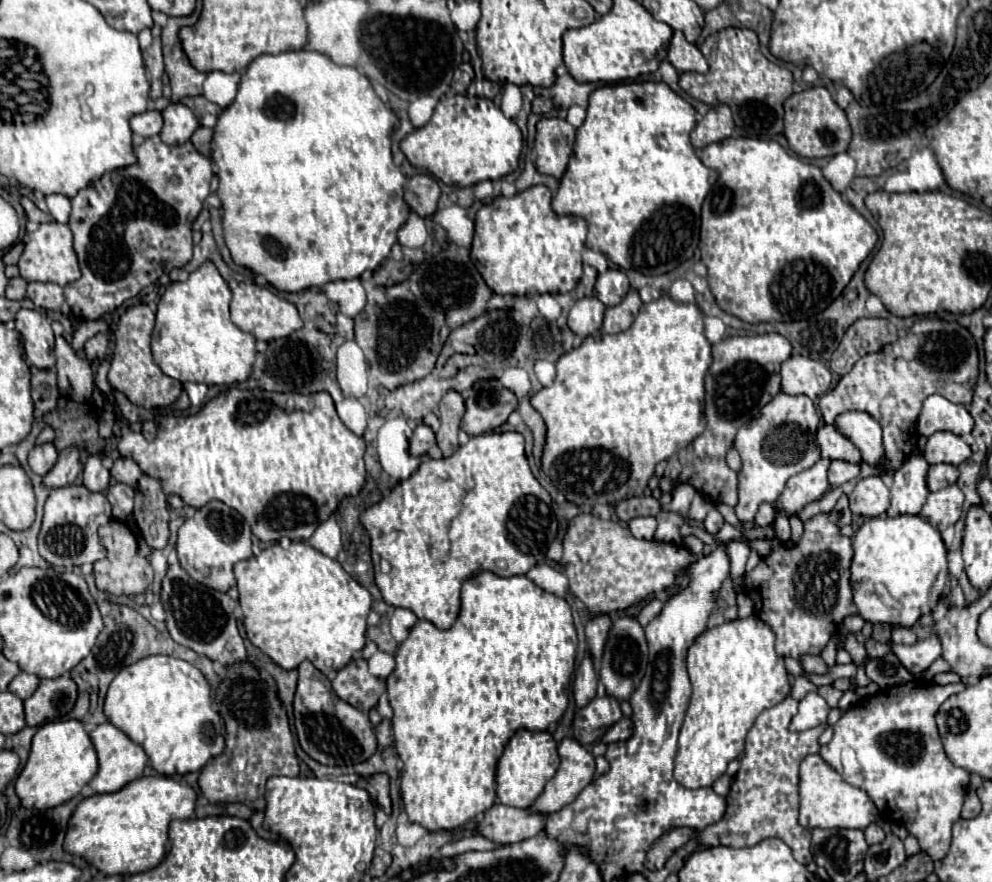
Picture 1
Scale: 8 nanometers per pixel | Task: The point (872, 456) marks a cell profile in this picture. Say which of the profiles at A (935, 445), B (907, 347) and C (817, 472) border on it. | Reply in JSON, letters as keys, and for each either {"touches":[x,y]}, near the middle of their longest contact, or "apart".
{"A":"apart","B":{"touches":[881,433]},"C":"apart"}

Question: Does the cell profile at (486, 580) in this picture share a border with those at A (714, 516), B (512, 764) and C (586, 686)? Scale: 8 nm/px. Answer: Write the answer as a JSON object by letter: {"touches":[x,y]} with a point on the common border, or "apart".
{"A":"apart","B":{"touches":[504,750]},"C":{"touches":[572,678]}}

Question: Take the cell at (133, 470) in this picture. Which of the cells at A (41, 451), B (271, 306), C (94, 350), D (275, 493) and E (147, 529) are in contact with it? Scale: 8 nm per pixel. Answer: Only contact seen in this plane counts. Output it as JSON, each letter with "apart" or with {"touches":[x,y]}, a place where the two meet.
{"A":"apart","B":"apart","C":"apart","D":{"touches":[132,460]},"E":{"touches":[138,480]}}

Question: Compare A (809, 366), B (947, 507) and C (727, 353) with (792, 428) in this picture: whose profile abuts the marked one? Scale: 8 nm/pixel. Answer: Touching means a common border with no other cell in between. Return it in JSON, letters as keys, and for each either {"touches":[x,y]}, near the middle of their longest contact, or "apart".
{"A":{"touches":[799,394]},"B":"apart","C":{"touches":[737,490]}}

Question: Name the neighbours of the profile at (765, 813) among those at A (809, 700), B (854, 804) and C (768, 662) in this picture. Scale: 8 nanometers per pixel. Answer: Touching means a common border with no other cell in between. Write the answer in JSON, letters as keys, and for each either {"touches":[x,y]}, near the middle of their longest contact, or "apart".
{"A":{"touches":[801,730]},"B":{"touches":[798,791]},"C":{"touches":[756,719]}}

